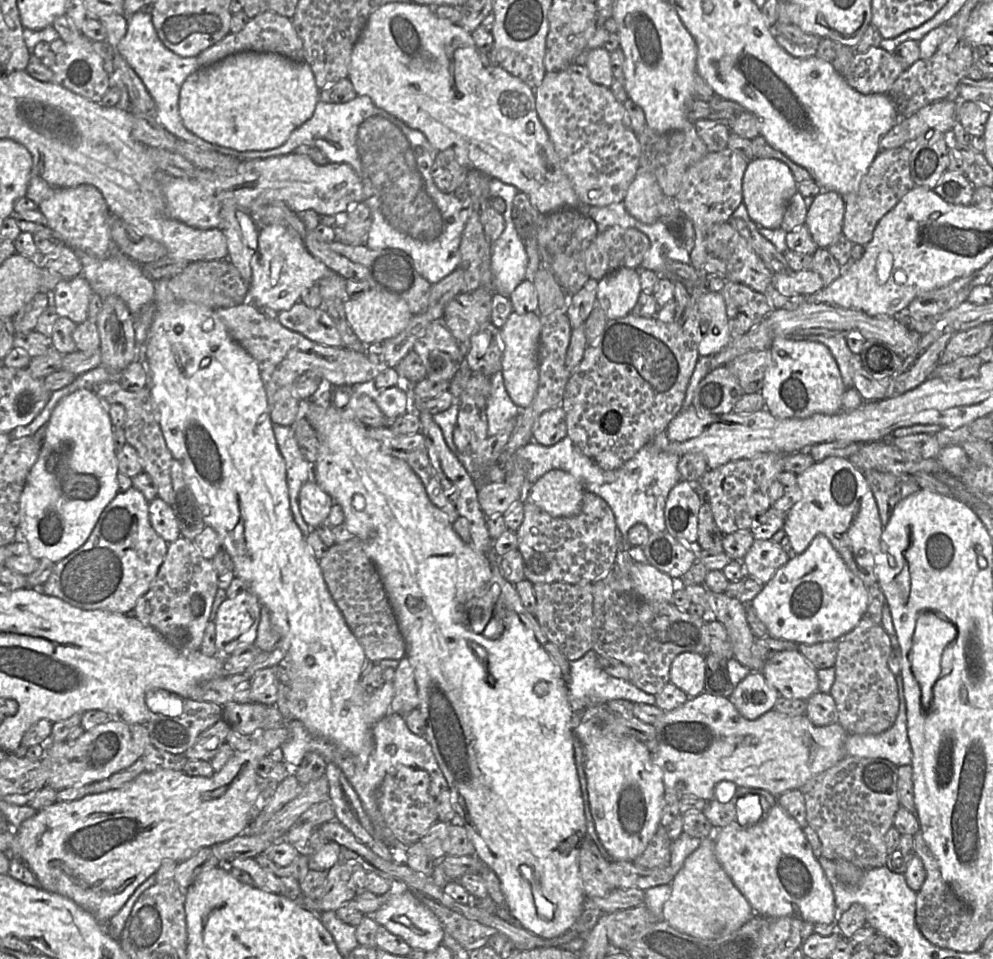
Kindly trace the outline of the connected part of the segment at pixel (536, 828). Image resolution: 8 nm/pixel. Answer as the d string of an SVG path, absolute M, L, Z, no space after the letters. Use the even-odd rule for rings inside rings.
M321 380L317 390L310 398L318 406L318 419L315 421L314 430L320 442L319 456L313 463L313 477L311 479L314 479L332 497L334 503L341 506L347 529L354 534L354 539L361 543L365 554L374 563L380 575L399 630L406 643L406 656L414 669L419 697L417 708L422 715L425 726L423 738L431 745L447 780L452 795L452 804L457 813L456 821L459 821L466 828L474 845L475 855L498 876L511 916L517 919L527 931L541 938L558 937L574 926L584 909L586 899L580 878L578 857L580 844L587 835L587 828L574 758L573 711L569 702L567 683L558 665L544 650L534 633L522 622L519 615L515 614L508 602L503 601L504 609L500 609L504 628L498 638L487 638L482 633L475 632L467 624L469 611L473 608L479 608L482 611L482 617L475 624L481 626L484 623L485 627L495 615L495 610L501 599L501 587L493 582L489 557L462 541L446 515L430 501L421 480L404 460L390 455L378 440L372 438L368 432L368 427L355 417L351 409L339 408L332 403L332 388L333 385L330 382ZM471 642L486 650L486 660L485 654Z

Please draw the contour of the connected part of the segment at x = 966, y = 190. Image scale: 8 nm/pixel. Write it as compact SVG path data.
M946 170L933 190L948 203L971 205L975 188L965 174Z

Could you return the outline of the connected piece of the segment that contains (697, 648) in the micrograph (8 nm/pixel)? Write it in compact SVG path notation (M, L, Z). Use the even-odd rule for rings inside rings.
M619 550L609 573L592 583L593 631L592 649L599 655L611 657L625 664L630 670L629 682L640 690L656 695L670 682L670 667L674 658L683 652L707 656L710 653L710 637L707 621L683 611L672 602L644 600L634 589L631 566L635 561L625 551Z

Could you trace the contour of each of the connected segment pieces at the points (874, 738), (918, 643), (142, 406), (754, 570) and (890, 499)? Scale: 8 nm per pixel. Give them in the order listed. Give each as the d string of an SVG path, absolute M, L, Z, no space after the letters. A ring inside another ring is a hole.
M902 675L896 676L899 711L895 723L879 734L848 734L844 742L846 756L887 759L897 767L912 765L913 753L908 738L906 700Z
M925 612L921 614L917 621L913 635L913 646L912 646L912 656L916 657L917 660L924 659L936 659L937 653L941 650L939 666L941 672L941 657L944 649L952 641L956 639L957 629L951 622L937 617L931 612Z
M110 381L96 385L92 390L106 406L118 403L125 408L126 416L123 428L126 442L137 451L142 465L142 471L146 472L151 477L157 489L157 496L171 506L174 502L174 492L170 473L173 457L161 431L149 387L144 387L136 392L129 392L126 391L118 381Z
M755 539L742 561L746 575L764 586L789 560L789 555L782 549L780 543L771 539Z
M874 469L863 473L876 500L883 528L897 503L921 489L910 474L893 474Z

